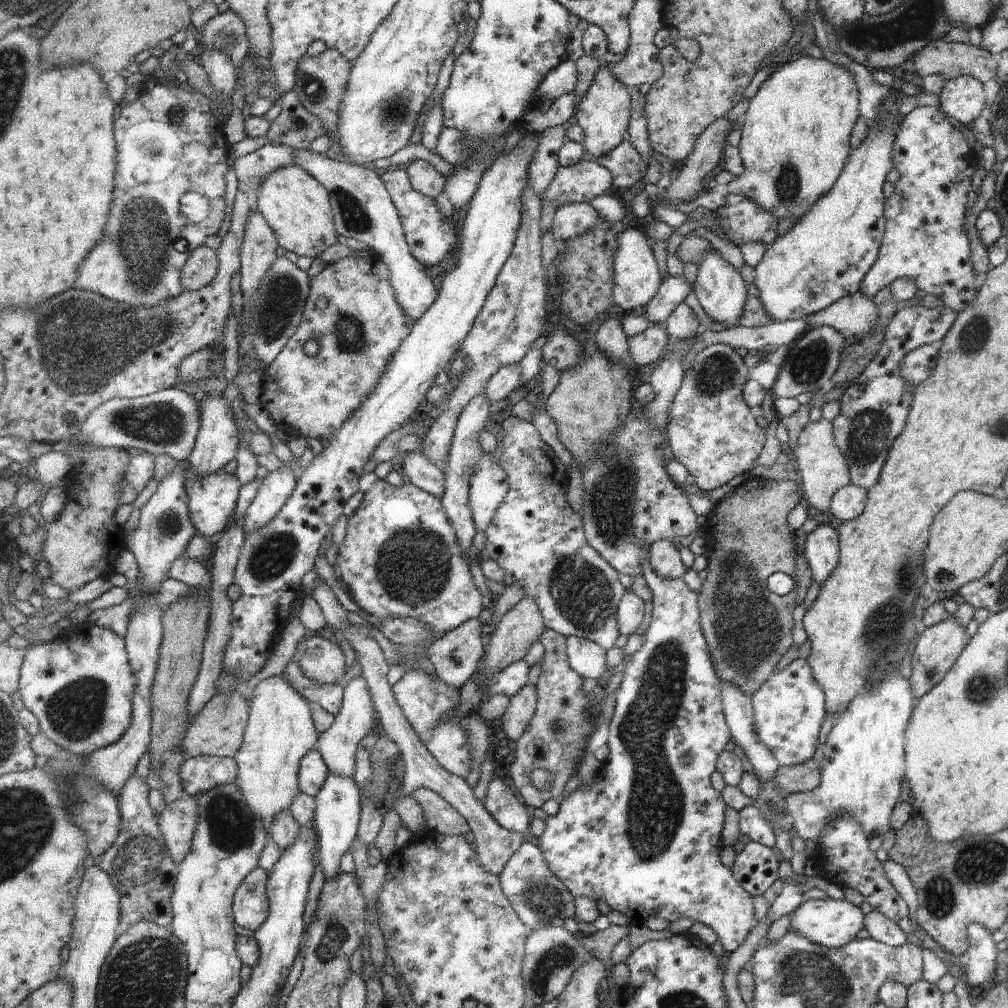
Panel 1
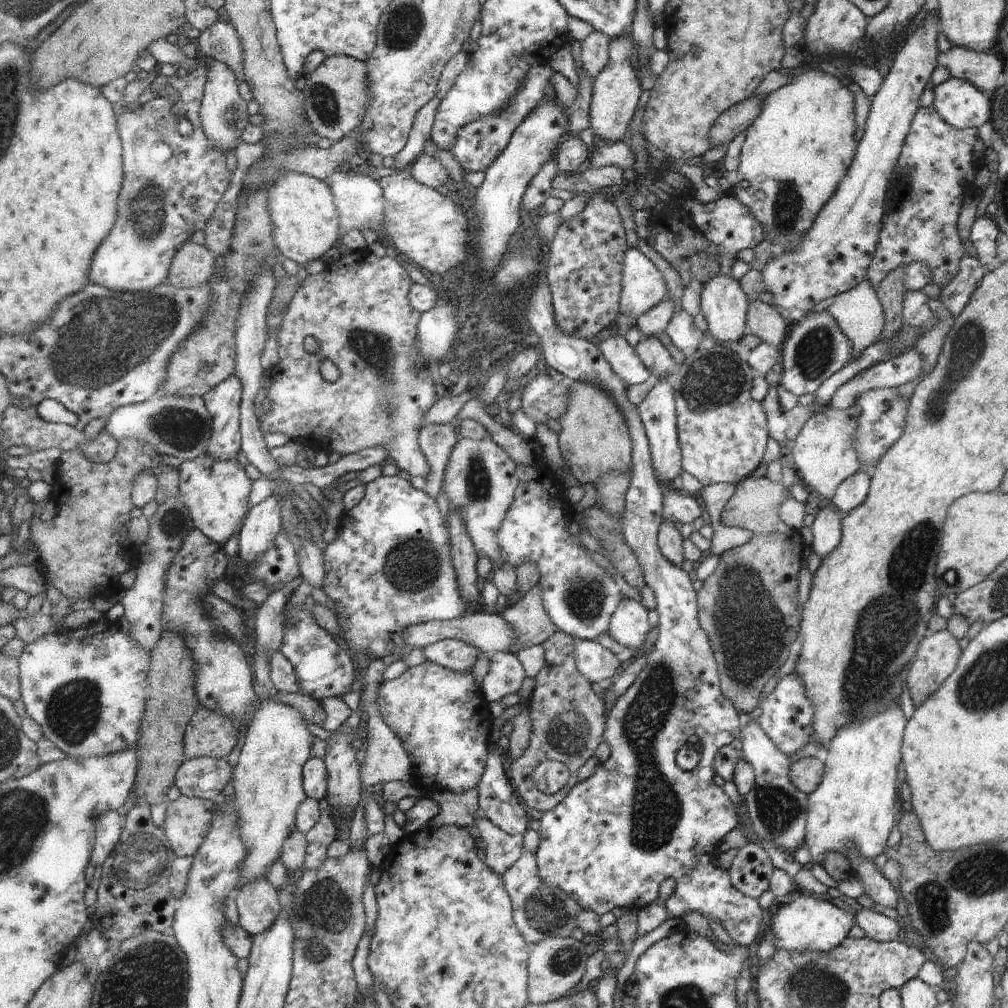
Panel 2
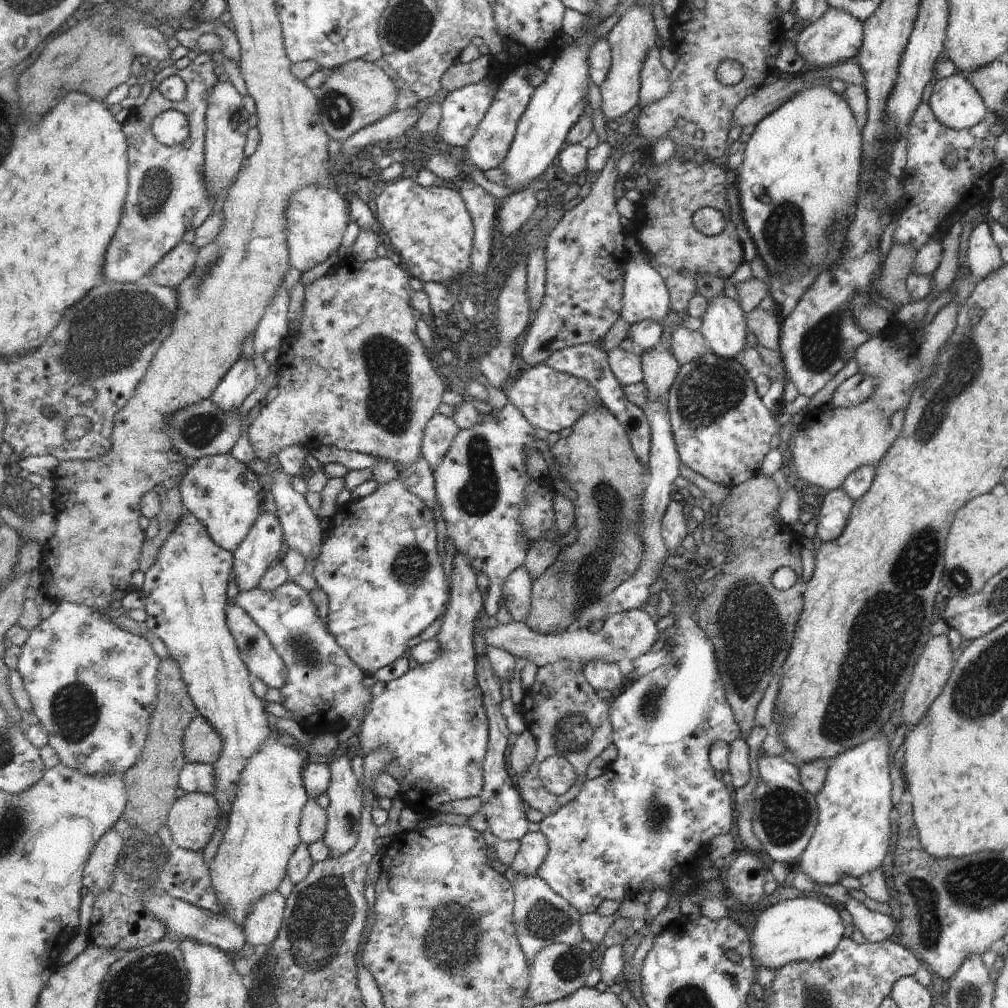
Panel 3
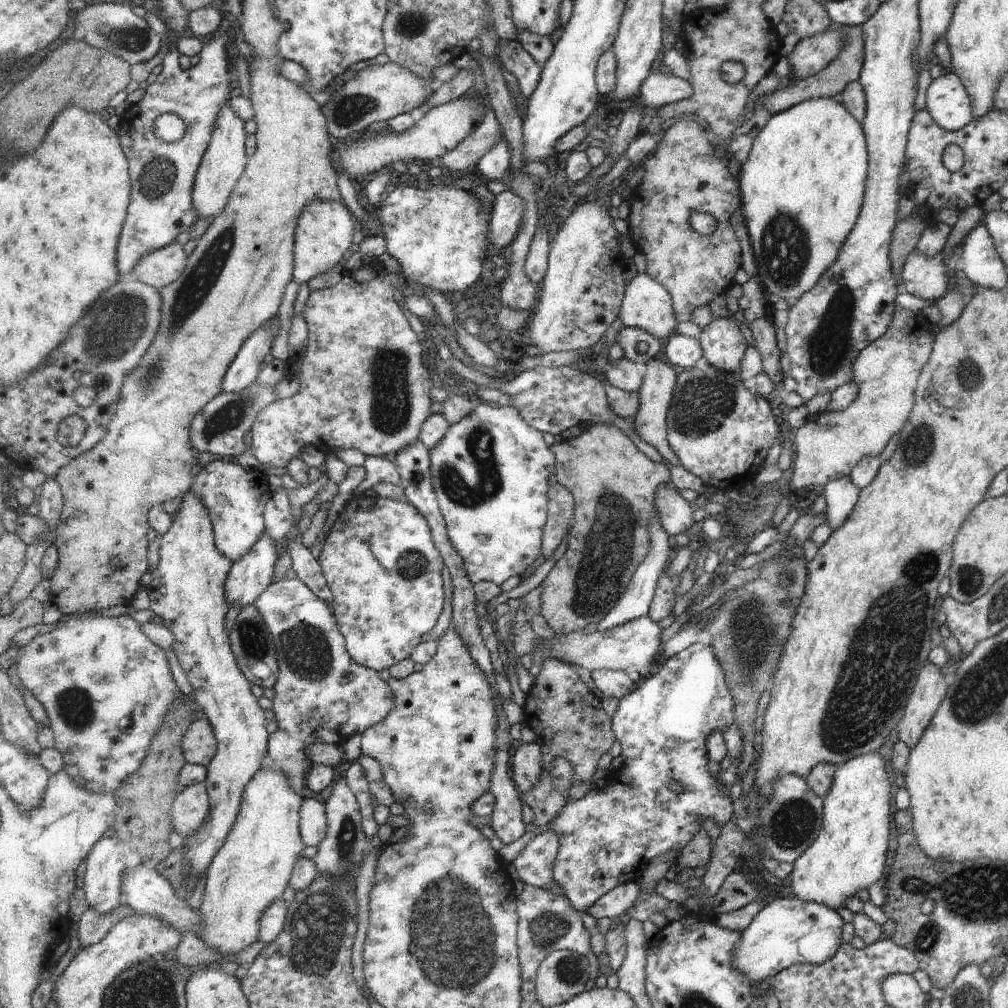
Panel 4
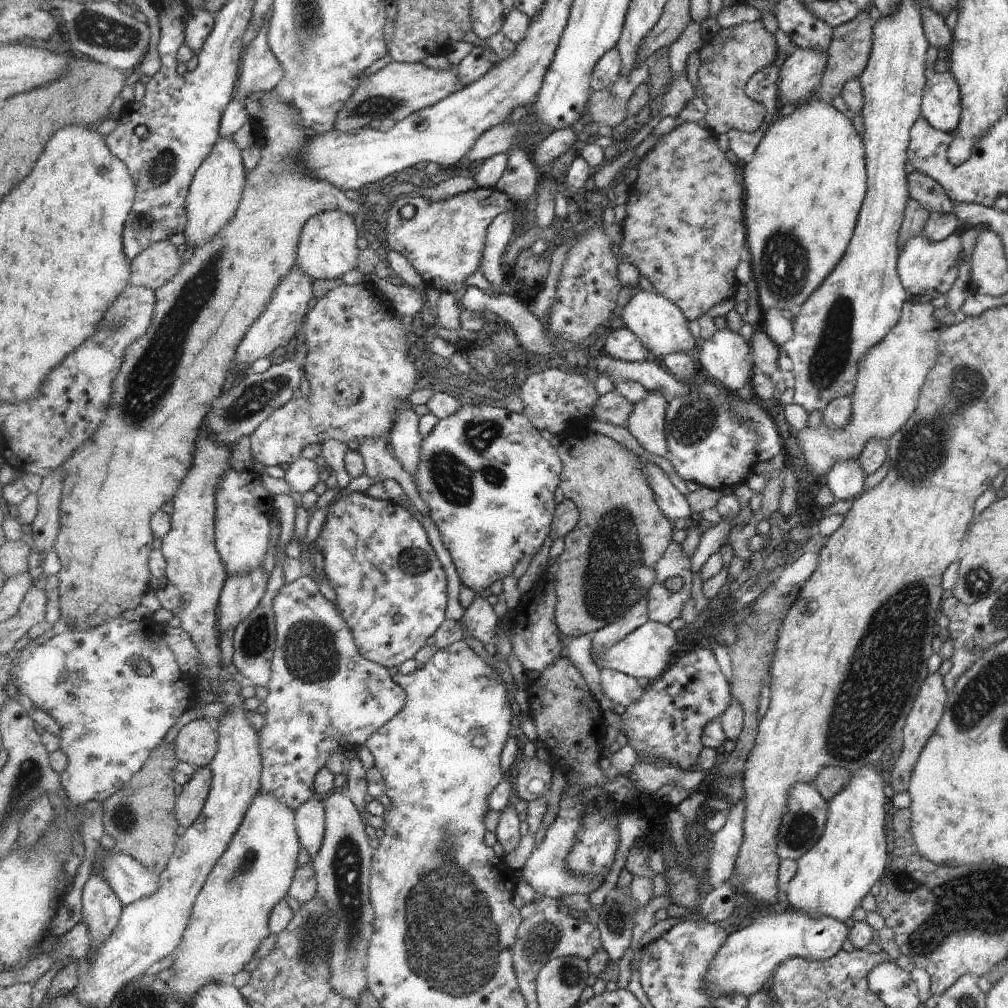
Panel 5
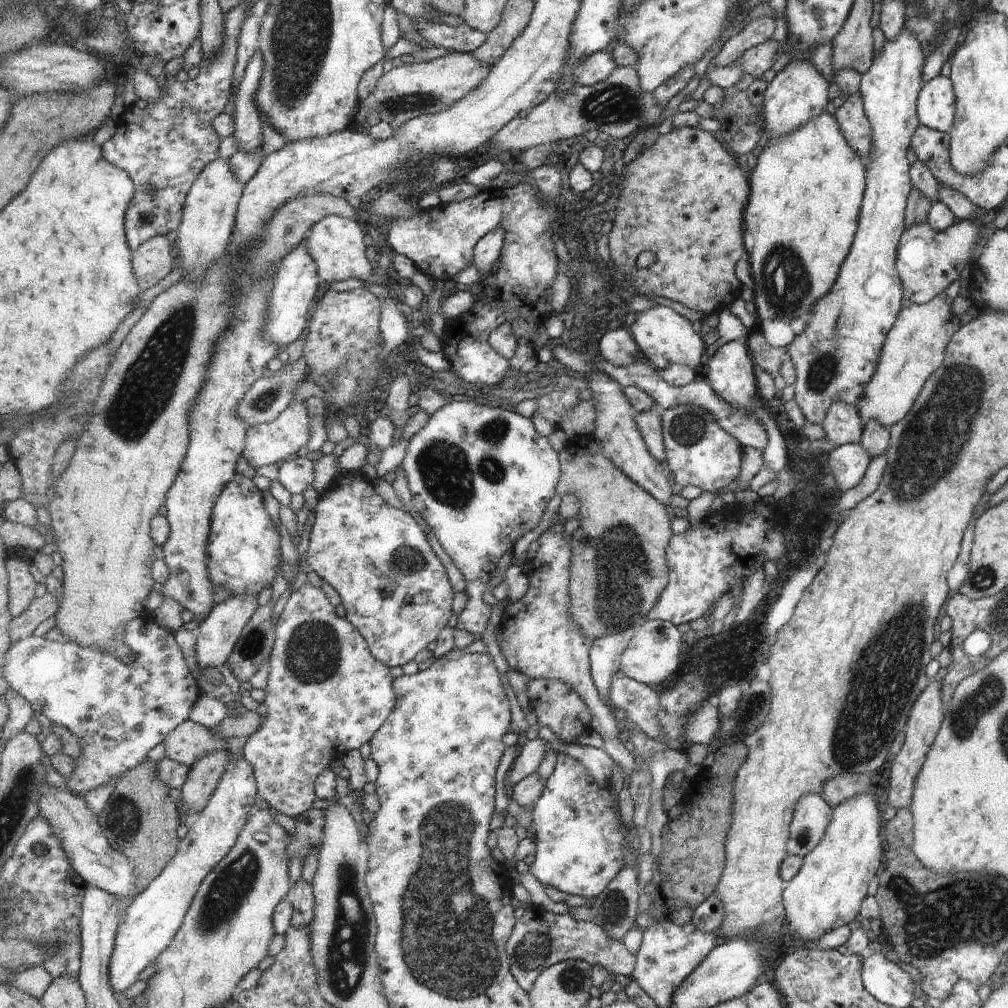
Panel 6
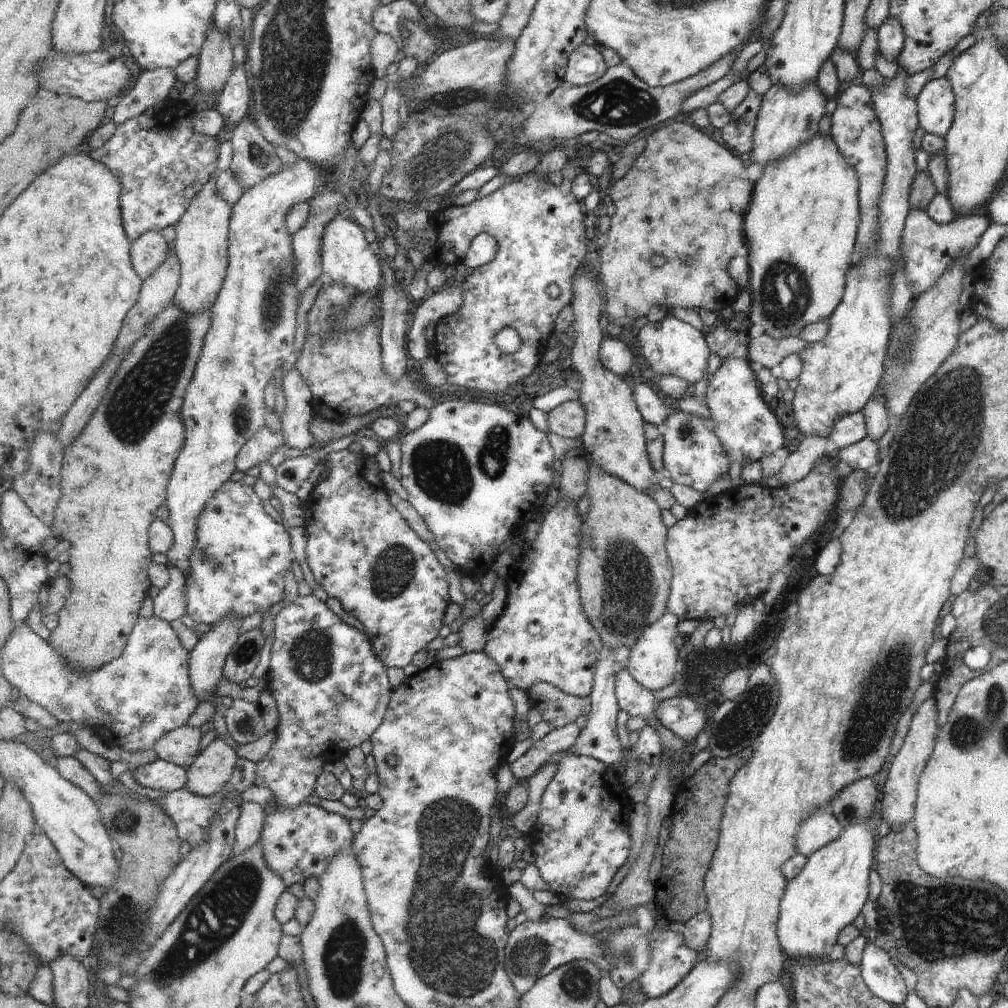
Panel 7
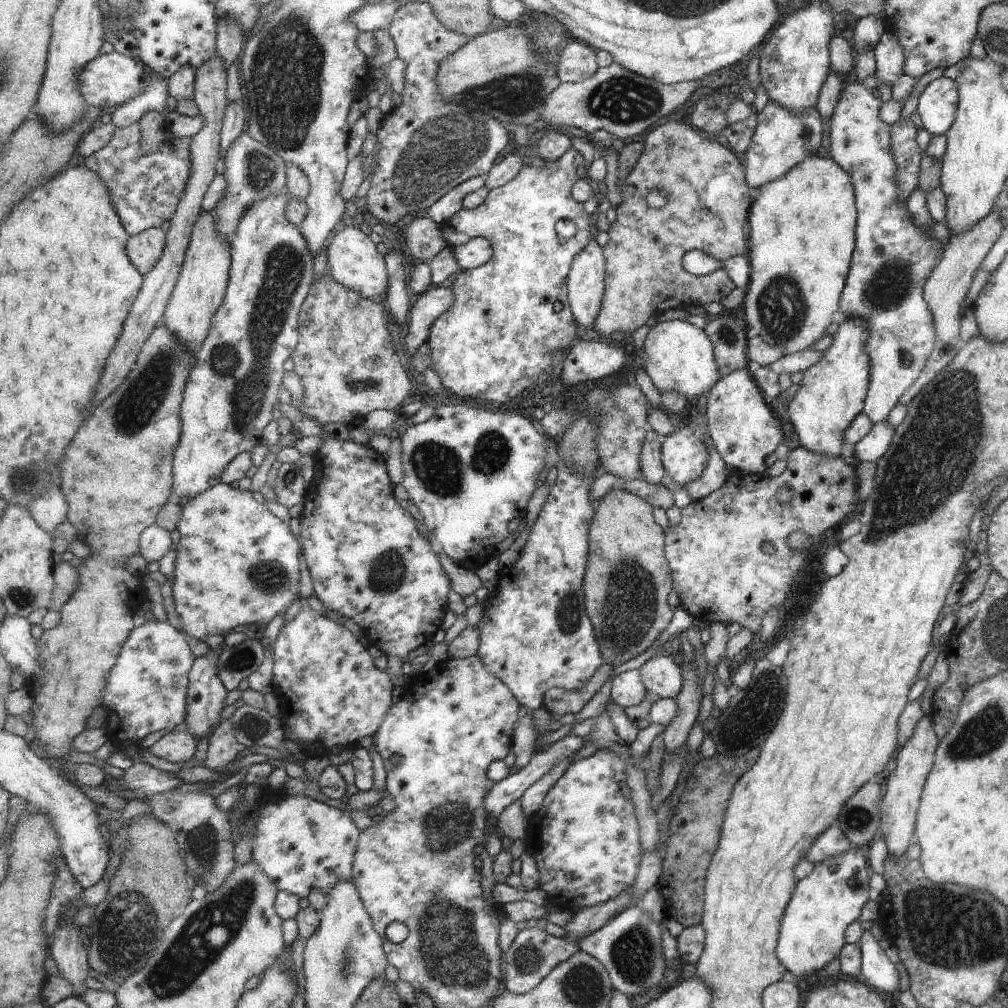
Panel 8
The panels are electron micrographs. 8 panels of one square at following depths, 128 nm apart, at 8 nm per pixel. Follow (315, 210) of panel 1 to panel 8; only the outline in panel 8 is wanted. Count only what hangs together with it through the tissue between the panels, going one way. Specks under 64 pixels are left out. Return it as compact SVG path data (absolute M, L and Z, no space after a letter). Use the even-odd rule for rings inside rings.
M347 223L342 230L335 232L327 248L328 267L331 276L340 284L359 292L361 296L367 296L368 300L377 302L377 298L381 298L381 294L390 288L390 274L385 266L385 255L377 250L375 242L368 235L368 230L362 223Z

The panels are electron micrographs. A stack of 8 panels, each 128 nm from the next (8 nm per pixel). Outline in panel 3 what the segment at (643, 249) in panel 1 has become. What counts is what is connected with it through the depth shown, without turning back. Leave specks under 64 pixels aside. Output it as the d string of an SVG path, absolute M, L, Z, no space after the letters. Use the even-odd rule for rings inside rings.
M644 254L630 256L626 265L622 318L631 326L645 320L657 320L663 324L672 311L666 281L643 257Z

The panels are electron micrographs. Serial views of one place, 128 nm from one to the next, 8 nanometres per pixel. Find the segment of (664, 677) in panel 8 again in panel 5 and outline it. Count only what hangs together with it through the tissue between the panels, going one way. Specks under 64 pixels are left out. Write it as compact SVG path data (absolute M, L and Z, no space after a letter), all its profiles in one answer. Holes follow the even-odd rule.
M649 620L625 640L618 642L612 648L608 648L605 653L600 655L600 660L595 662L599 668L613 669L648 684L659 680L660 676L671 667L671 648L677 644L675 636L671 626Z

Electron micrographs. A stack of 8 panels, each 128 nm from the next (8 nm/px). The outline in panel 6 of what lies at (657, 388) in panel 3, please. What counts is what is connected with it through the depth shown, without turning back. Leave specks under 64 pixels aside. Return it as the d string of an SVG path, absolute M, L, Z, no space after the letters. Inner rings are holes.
M655 408L646 413L635 413L639 430L651 454L663 465L667 463L666 444L662 431L662 414Z

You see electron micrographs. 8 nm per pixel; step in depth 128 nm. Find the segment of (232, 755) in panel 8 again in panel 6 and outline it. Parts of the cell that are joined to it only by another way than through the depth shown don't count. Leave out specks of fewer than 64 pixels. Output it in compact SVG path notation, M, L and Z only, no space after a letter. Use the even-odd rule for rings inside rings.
M215 751L190 766L181 792L184 809L192 815L189 832L180 840L179 852L164 868L163 874L137 894L120 925L110 962L110 981L115 991L125 992L131 988L139 980L139 974L169 948L183 926L202 882L237 844L255 808L258 782L254 768L244 755L235 760L229 751Z

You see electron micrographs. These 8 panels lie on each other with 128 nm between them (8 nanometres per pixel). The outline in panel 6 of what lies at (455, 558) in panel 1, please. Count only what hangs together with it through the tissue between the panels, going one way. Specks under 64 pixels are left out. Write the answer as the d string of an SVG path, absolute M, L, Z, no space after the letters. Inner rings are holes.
M343 472L335 477L332 485L321 494L319 493L318 503L316 504L314 523L311 525L311 533L309 535L308 551L306 552L306 563L310 570L313 570L322 581L328 583L340 596L342 604L346 609L346 619L354 624L359 632L365 637L370 651L377 660L380 660L388 667L397 668L397 666L405 666L411 660L416 660L416 656L427 648L430 648L437 640L437 636L443 632L443 628L447 626L447 622L453 618L453 588L447 576L445 566L441 564L441 560L437 558L437 554L433 552L427 534L423 532L423 528L417 524L417 520L411 516L407 510L401 510L391 507L381 496L379 492L373 488L374 482L361 472Z

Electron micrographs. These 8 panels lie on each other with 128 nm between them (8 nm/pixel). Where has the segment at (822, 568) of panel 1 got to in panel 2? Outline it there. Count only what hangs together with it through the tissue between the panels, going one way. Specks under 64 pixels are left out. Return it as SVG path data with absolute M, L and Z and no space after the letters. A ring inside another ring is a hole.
M830 505L819 510L811 524L813 540L808 548L820 560L825 560L827 554L833 552L839 544L840 518L841 514Z

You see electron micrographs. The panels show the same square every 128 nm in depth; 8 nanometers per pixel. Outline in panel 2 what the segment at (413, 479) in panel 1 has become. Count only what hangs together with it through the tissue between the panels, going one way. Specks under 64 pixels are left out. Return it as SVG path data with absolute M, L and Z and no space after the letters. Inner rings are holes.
M359 249L358 251L343 251L341 257L330 265L325 267L325 270L319 274L309 275L301 286L295 300L289 304L289 310L285 314L284 322L279 332L280 348L280 362L269 372L269 378L272 382L268 390L268 398L270 400L271 408L268 413L262 414L260 418L261 431L265 434L269 432L282 432L292 441L302 443L304 446L310 446L315 450L323 450L325 452L336 451L341 455L353 455L354 453L372 448L375 446L385 446L387 448L390 461L394 462L396 466L407 472L410 476L421 477L426 480L429 474L429 460L425 458L424 452L419 448L418 439L423 427L423 420L427 416L427 412L435 406L443 393L440 389L435 388L433 378L429 376L427 370L423 370L423 360L419 360L419 350L417 350L417 336L418 325L422 314L415 310L410 302L410 291L414 287L411 282L413 272L406 266L401 266L395 258L377 258L368 249ZM307 336L314 337L316 342L320 345L320 349L315 352L307 352L303 346L303 340ZM329 360L334 363L340 371L340 377L335 382L328 382L321 374L321 362Z

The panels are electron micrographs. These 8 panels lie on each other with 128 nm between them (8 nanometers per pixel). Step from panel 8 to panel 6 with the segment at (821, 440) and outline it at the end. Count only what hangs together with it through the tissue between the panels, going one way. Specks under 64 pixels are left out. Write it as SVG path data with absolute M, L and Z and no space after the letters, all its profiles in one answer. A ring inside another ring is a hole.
M906 26L901 29L901 32L895 37L895 40L885 41L883 49L877 58L872 60L870 67L863 73L860 74L860 83L857 92L860 94L860 99L862 100L862 107L867 117L870 129L871 129L871 148L870 148L870 162L866 164L864 171L864 191L862 196L862 201L859 209L859 216L856 226L856 231L849 247L849 252L845 257L845 260L841 263L839 272L837 273L835 282L831 285L831 288L812 306L812 310L803 319L807 323L805 331L800 335L794 335L794 339L791 341L789 346L786 346L786 351L789 352L790 361L793 363L795 371L795 382L794 386L794 397L795 404L799 407L803 418L811 425L820 425L822 423L823 417L827 412L828 406L831 403L843 401L847 404L854 405L856 400L862 395L865 385L868 380L873 376L877 359L880 353L880 348L882 347L883 341L885 340L887 331L891 328L893 322L895 322L897 313L901 308L902 301L902 290L900 287L900 278L898 277L897 271L895 270L895 255L896 246L898 243L898 238L900 234L905 229L904 226L904 206L909 194L912 189L912 184L910 183L910 178L908 175L908 170L910 169L910 164L905 157L905 152L907 152L907 147L910 146L910 138L913 134L919 121L916 115L916 98L919 89L922 87L920 70L925 59L922 55L922 49L919 46L918 40L914 36L914 33L910 33Z

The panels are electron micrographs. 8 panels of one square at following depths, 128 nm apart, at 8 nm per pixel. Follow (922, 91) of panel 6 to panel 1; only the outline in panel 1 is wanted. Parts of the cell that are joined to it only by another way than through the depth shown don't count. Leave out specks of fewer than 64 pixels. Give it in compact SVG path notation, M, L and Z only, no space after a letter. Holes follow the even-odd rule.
M957 76L945 81L938 98L940 112L945 117L949 116L949 118L953 118L953 120L959 122L959 125L971 126L977 116L987 114L984 109L985 96L982 83L979 80L975 80L973 76Z

